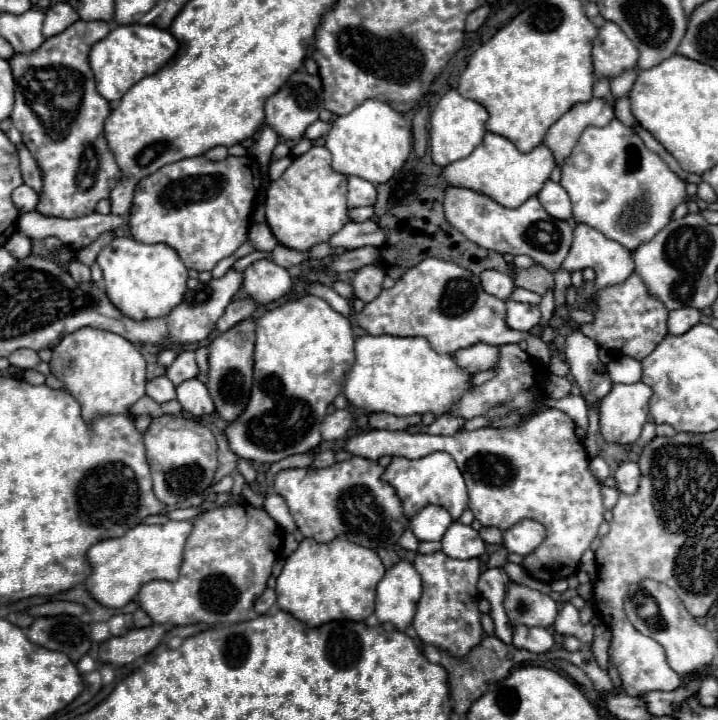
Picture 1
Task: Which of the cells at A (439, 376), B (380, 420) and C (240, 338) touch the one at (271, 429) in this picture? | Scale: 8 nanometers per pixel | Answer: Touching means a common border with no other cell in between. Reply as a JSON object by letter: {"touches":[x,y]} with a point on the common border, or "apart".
{"A":{"touches":[351,365]},"B":"apart","C":{"touches":[252,376]}}

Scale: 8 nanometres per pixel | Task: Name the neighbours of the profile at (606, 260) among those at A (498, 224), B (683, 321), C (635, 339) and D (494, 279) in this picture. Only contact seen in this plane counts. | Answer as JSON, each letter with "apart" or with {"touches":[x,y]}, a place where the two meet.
{"A":{"touches":[570,246]},"B":"apart","C":{"touches":[616,284]},"D":"apart"}

